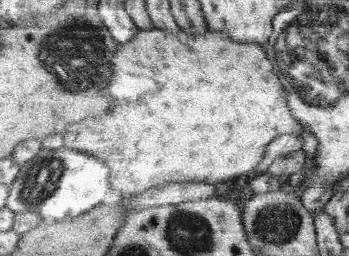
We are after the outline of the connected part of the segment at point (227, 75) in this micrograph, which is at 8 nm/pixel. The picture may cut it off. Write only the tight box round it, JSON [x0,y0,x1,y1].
[62,28,307,196]

